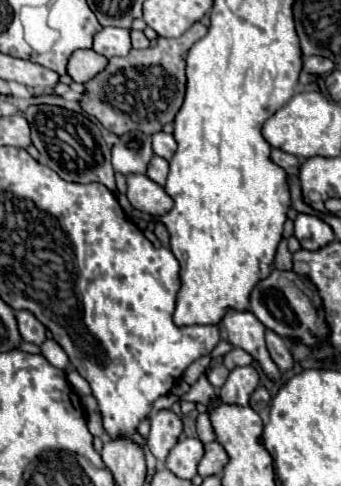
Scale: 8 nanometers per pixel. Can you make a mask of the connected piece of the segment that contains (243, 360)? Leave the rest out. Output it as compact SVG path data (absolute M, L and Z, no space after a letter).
M231 349L227 355L225 355L225 367L231 369L235 365L251 365L253 363L253 357L251 355L239 355L239 349Z

